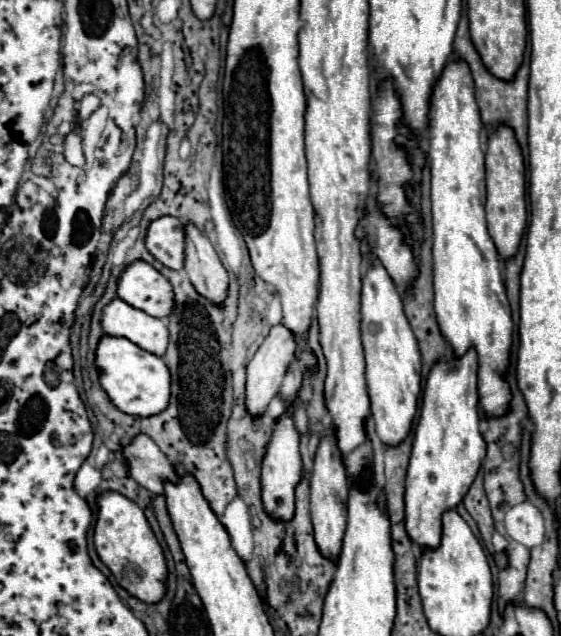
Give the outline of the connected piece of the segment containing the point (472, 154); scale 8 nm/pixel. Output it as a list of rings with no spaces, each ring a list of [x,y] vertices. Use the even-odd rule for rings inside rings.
[[[452,57],[442,69],[438,81],[434,83],[430,95],[430,113],[428,113],[428,159],[432,175],[432,223],[434,223],[434,311],[440,323],[442,335],[450,341],[454,355],[464,355],[470,347],[478,353],[478,393],[480,407],[488,415],[502,415],[508,411],[510,389],[508,383],[500,377],[508,365],[508,351],[512,345],[512,317],[510,305],[506,299],[506,289],[500,275],[500,255],[488,233],[484,201],[486,201],[486,183],[484,183],[484,149],[482,149],[482,119],[478,117],[478,105],[474,105],[474,81],[470,81],[470,69]]]

